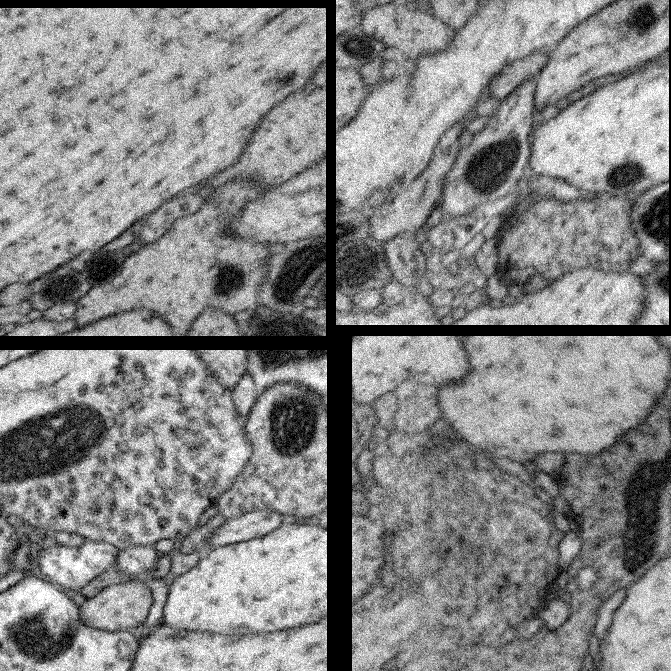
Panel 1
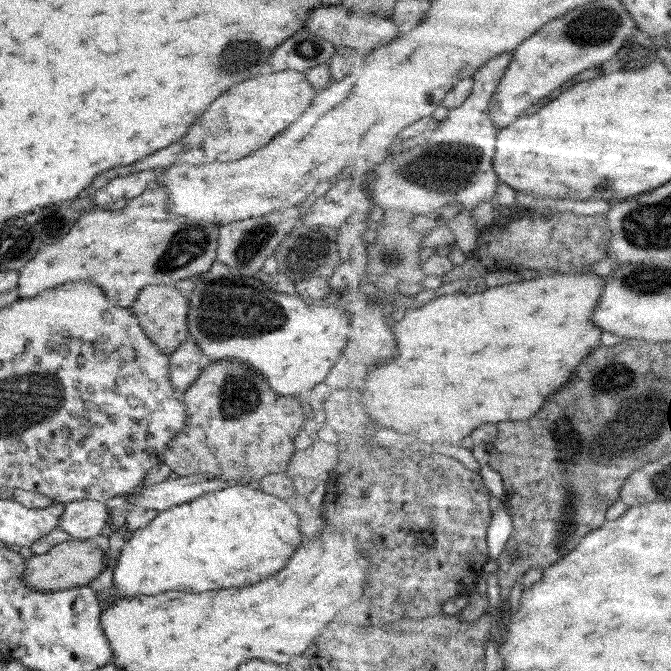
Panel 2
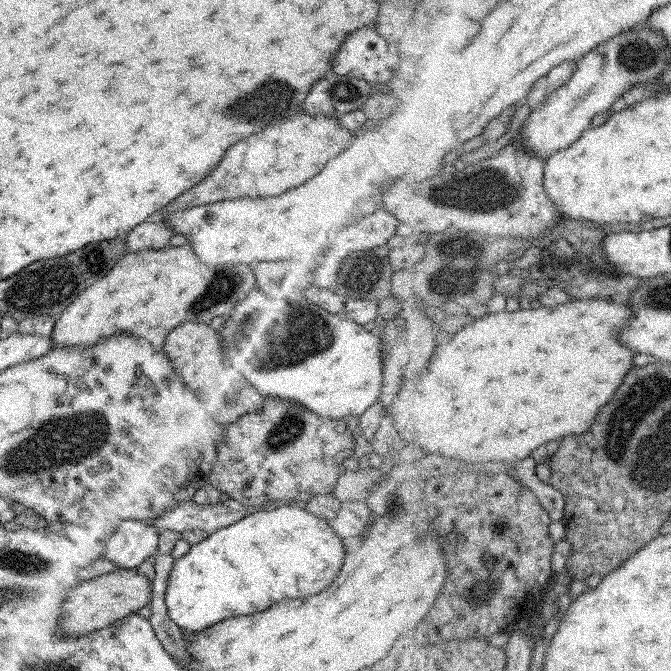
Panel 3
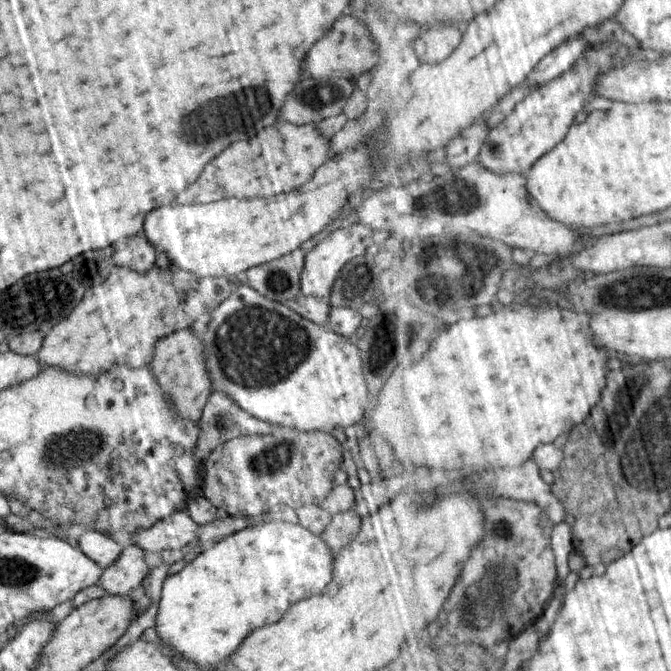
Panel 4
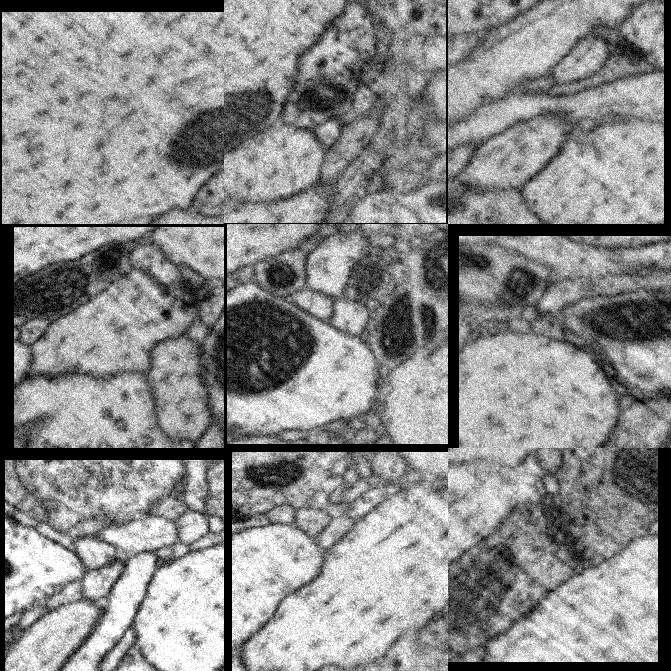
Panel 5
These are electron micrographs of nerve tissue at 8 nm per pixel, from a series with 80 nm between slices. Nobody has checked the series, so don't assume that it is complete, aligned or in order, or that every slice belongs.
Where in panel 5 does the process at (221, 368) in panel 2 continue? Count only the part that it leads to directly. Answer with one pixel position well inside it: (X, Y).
(259, 477)

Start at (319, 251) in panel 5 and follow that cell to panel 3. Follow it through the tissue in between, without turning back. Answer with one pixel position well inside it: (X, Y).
(375, 232)

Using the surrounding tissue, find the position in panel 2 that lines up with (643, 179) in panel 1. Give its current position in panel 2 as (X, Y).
(627, 184)

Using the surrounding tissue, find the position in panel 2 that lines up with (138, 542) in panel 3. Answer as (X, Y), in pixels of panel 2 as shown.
(81, 517)

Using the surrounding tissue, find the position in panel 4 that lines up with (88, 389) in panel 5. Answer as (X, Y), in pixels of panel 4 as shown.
(82, 402)

